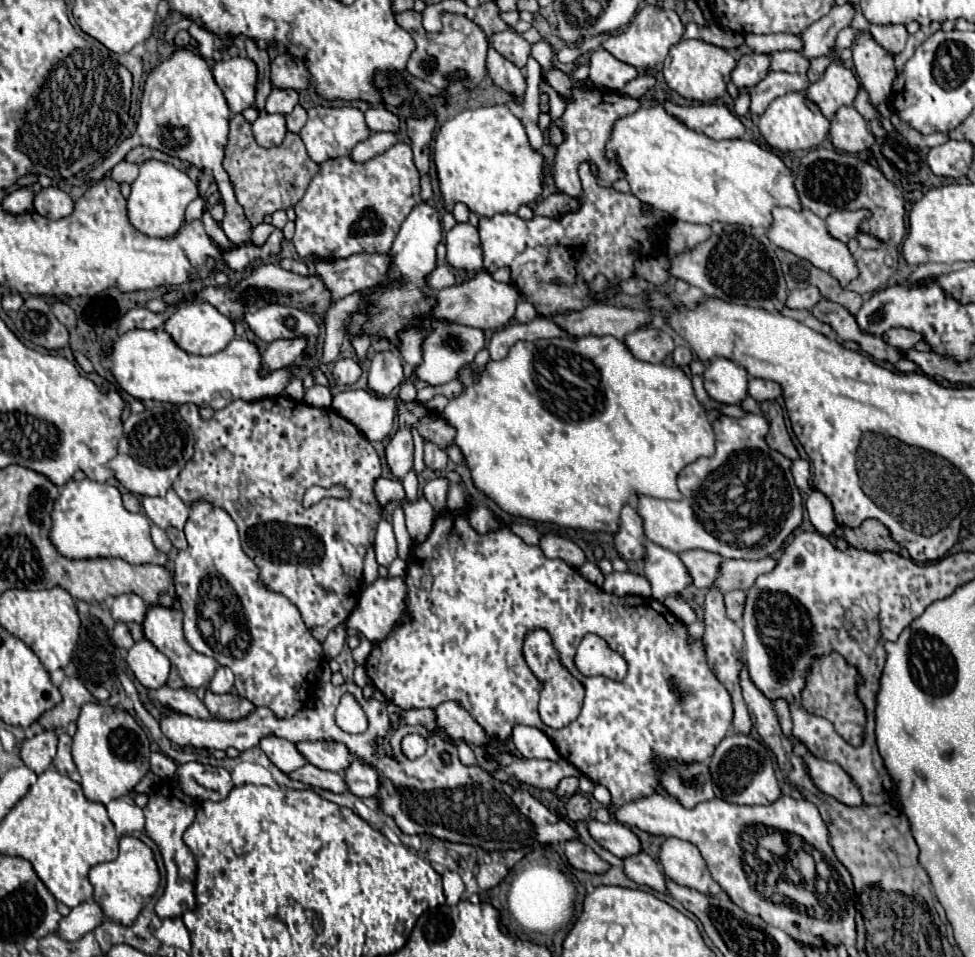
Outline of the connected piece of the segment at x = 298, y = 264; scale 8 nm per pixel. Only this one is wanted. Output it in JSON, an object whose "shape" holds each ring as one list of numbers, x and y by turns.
{"shape":[[280,259,280,267,296,275,308,275,308,265,300,259]]}

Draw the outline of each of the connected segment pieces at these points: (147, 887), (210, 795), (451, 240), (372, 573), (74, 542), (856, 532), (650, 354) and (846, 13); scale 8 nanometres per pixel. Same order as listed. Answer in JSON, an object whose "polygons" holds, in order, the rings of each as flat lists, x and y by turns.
{"polygons":[[[122,837,120,839,120,855,114,861,94,865,90,869,90,883,94,887,94,903,100,905,104,915,114,921,122,923,124,927,130,927,134,919,140,913,140,903,148,899,158,889,160,873,154,861,152,851,134,837]],[[184,763,178,765,176,777,182,791,198,801,222,801,228,797,232,785,230,773,222,767,202,765,202,763]],[[458,223,446,233,448,257,446,261,454,269,480,271,482,269,482,245,478,239,478,229,468,223]],[[374,545,366,551,364,557,364,585,372,583,378,577,378,563,376,563,376,555,374,555]],[[72,479,64,485,64,489,60,491,60,497,54,503,54,511,52,511,50,541,58,549,58,553,64,555,66,559,112,559,112,557,118,557,132,565,154,563,154,565,161,566,167,562,167,555,152,545,148,519,142,513,130,513,124,509,118,487,114,487,110,483,98,483,92,479,84,479,84,481]],[[868,519,860,527,856,527,856,529,844,527,842,531,844,531,844,539,854,549,900,553,900,547,898,547,898,543,894,543,890,531,876,519]],[[638,329,624,337,624,345,630,353,648,363,662,363,666,355,674,351,674,341,668,333,660,329]],[[852,3,834,5,826,17,822,17,814,25,810,25,802,33,802,39,804,39,802,55,808,59,814,59,814,57,834,59,838,55,836,37,844,27,850,27,850,23,854,19,854,11,856,9]]]}

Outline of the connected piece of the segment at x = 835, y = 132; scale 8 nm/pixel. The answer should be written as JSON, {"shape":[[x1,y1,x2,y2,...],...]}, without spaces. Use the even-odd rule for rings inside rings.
{"shape":[[840,107,830,125,830,139,838,151,860,153,874,143,866,119,854,107]]}

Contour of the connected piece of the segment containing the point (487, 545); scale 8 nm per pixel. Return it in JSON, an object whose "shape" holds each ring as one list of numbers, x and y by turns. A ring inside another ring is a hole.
{"shape":[[446,477,432,479,424,485,424,497,436,511,434,525,426,541,412,545,406,561,404,579,408,595,402,621,386,639,374,643,366,659,366,673,372,685,402,709,424,709,436,707,444,701,456,701,492,739,488,745,490,749,504,747,516,725,544,731,558,753,580,769,582,775,588,775,594,783,610,789,614,807,656,791,656,779,650,779,650,759,656,753,684,763,708,761,714,755,714,747,718,747,718,743,728,735,732,725,732,699,726,687,722,687,710,671,706,651,702,651,702,639,690,643,688,627,662,603,658,603,660,607,656,611,644,597,616,597,602,591,564,561,548,559,540,547,526,545,512,533,510,525,502,525,484,535,478,533,468,521,474,499,466,495,466,511,450,511,446,505,448,489,450,481],[534,627,542,627,550,633,562,663,586,689,578,719,560,731,542,723,538,715,540,683,522,655,522,639,526,639,526,631,532,631],[588,633,596,633,608,641,610,649,626,659,628,673,624,681,612,681,602,675,586,677,578,671,574,655]]}

